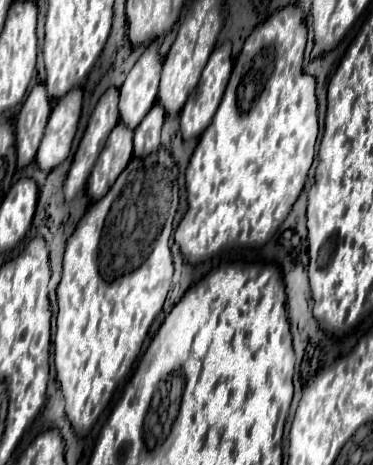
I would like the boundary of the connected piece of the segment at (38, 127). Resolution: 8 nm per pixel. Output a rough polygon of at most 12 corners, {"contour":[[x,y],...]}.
{"contour":[[35,85],[17,117],[17,167],[39,149],[51,113]]}

